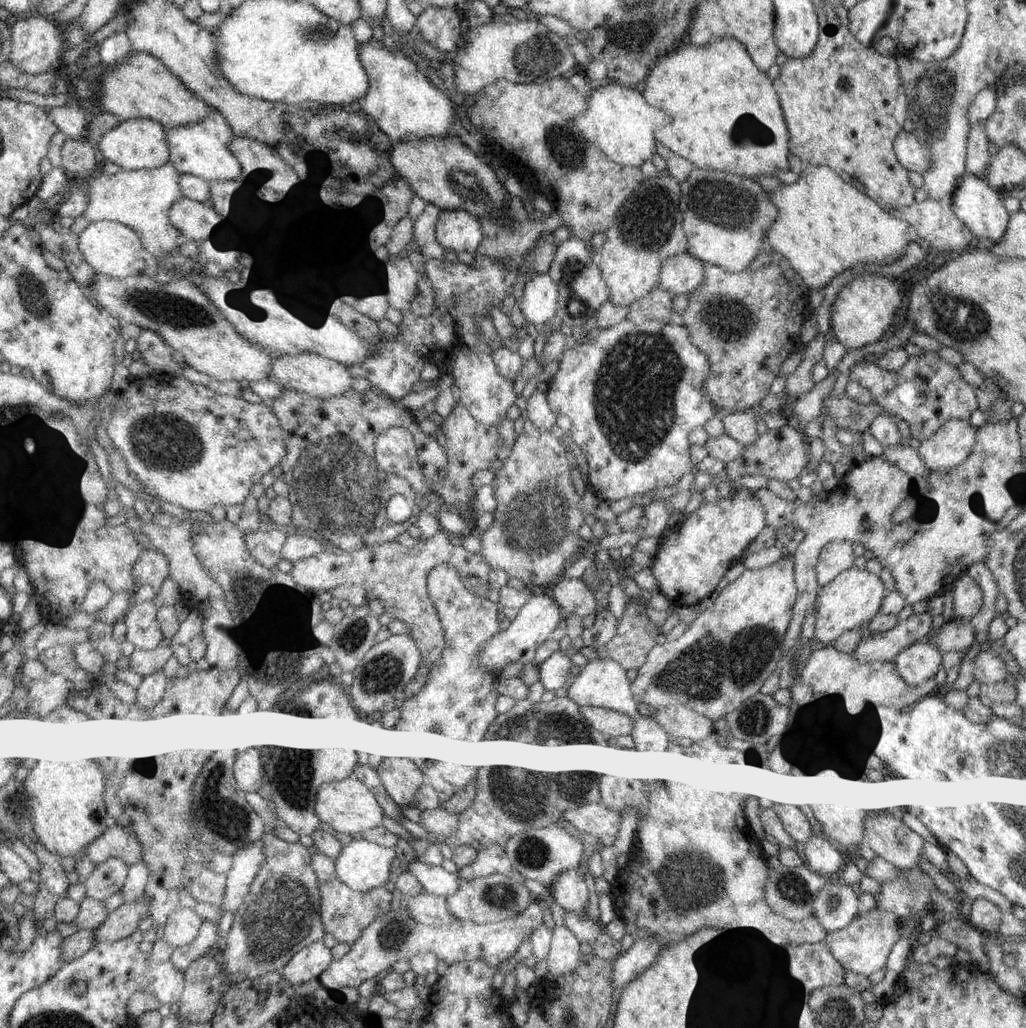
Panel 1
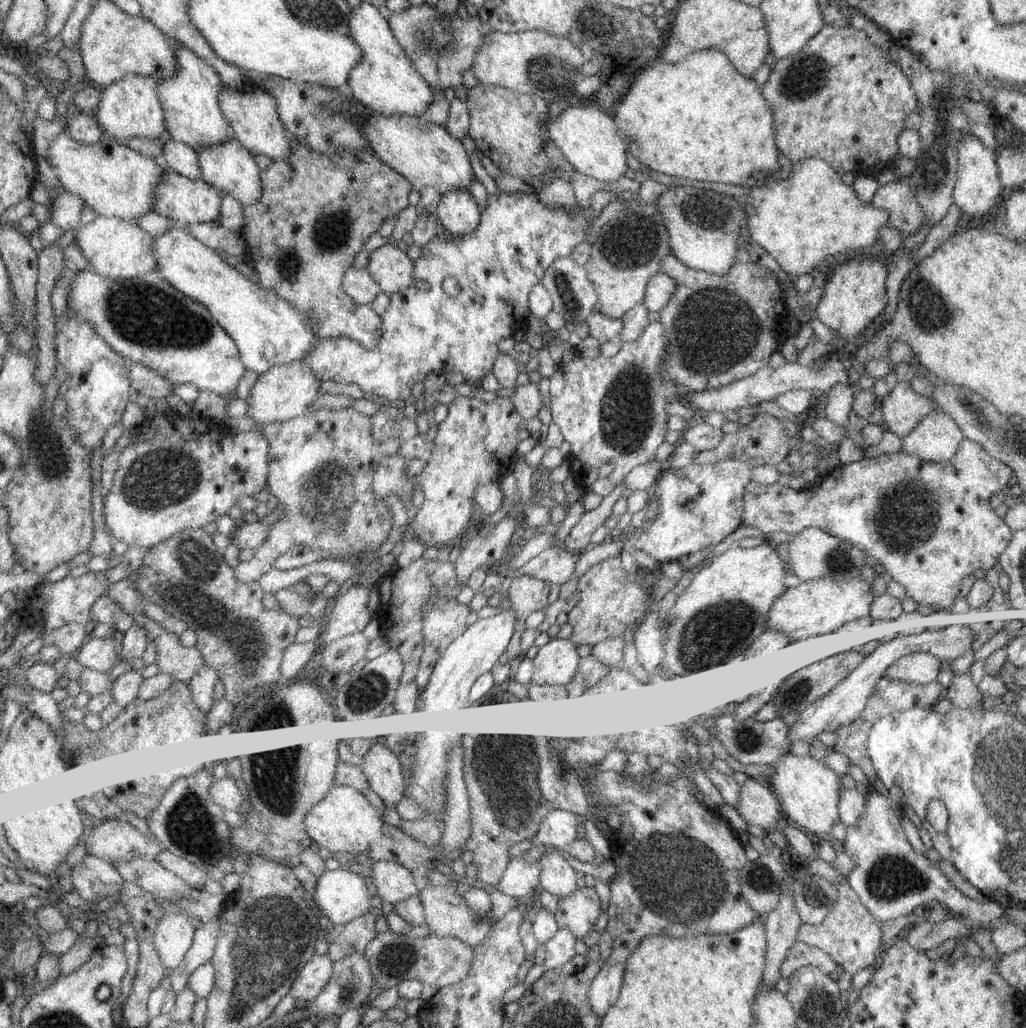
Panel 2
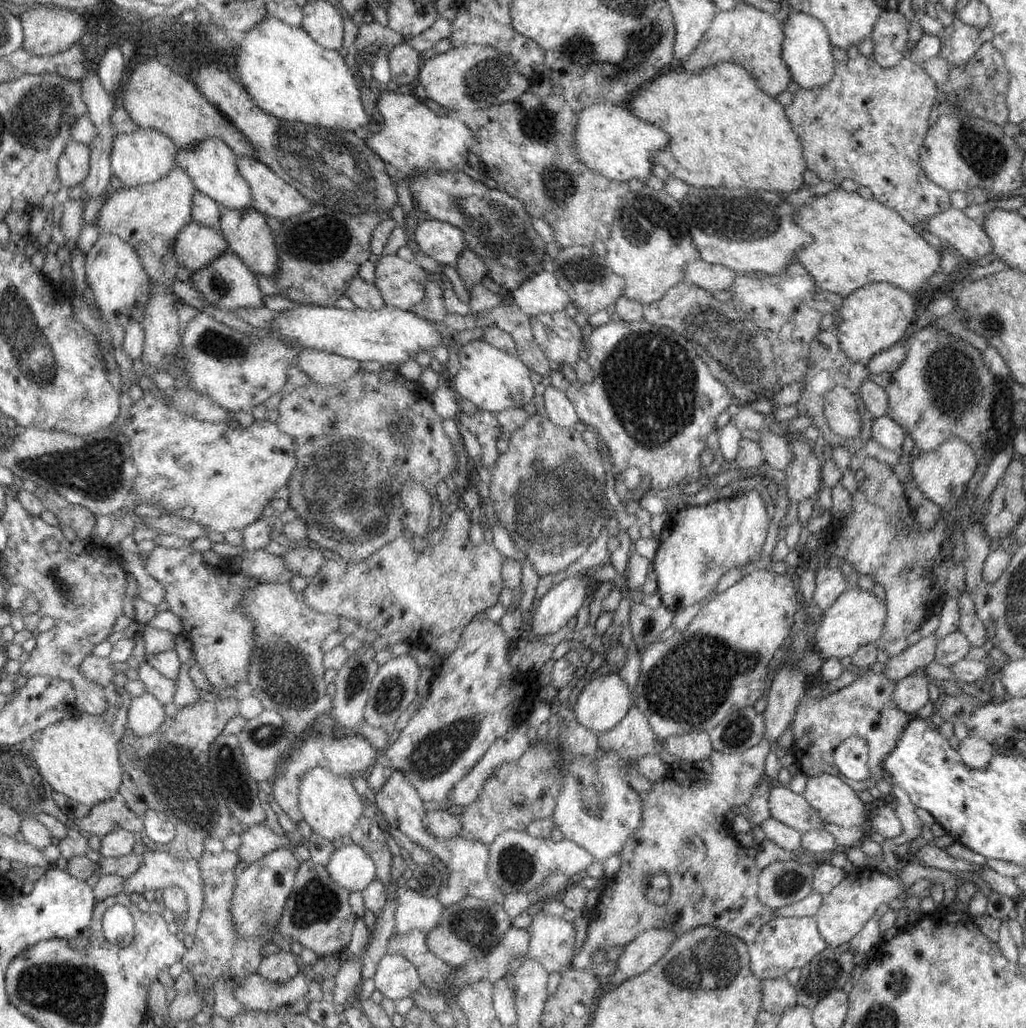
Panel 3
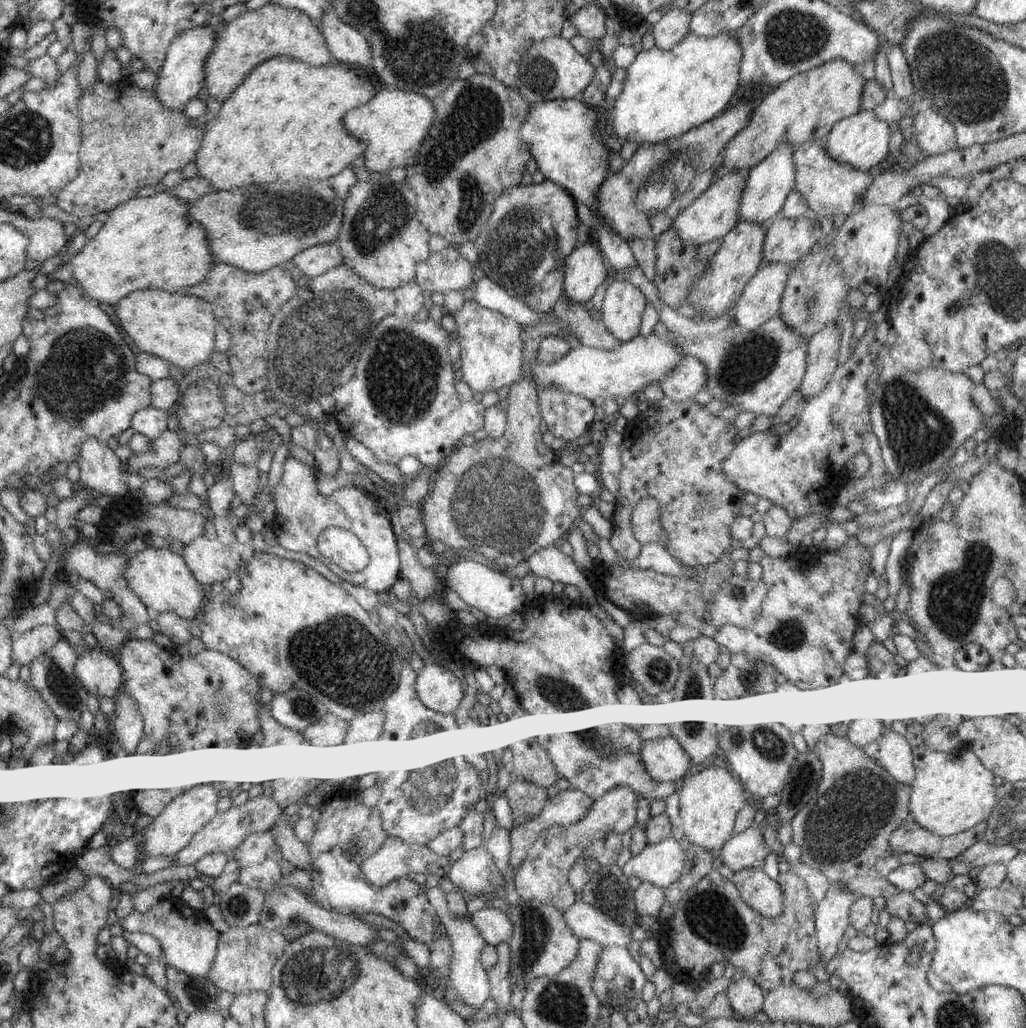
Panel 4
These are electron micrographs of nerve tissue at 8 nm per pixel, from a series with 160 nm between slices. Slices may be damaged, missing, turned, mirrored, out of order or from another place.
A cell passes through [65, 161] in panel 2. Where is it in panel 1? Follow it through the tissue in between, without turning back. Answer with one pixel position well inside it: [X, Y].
[140, 198]

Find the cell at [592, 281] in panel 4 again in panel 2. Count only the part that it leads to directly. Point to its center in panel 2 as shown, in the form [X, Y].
[458, 212]

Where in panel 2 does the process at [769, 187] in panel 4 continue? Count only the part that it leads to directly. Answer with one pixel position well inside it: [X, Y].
[193, 109]

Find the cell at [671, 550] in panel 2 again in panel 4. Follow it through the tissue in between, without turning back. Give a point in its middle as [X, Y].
[303, 512]

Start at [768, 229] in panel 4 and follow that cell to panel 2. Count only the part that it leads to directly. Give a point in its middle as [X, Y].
[181, 199]

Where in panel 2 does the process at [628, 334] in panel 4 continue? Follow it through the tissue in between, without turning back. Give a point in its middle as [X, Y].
[393, 268]

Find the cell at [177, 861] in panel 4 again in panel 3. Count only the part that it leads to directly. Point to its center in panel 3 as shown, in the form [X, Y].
[790, 808]

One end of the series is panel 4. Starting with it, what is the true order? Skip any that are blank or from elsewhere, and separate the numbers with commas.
4, 3, 1, 2

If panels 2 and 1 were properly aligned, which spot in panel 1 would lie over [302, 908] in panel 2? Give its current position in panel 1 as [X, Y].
[308, 885]

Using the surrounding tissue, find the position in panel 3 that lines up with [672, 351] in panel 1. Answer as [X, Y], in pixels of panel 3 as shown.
[688, 354]

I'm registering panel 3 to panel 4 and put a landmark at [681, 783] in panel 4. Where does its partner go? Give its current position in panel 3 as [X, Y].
[357, 782]

